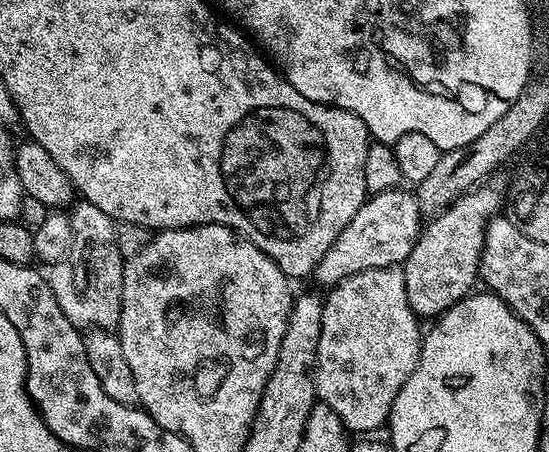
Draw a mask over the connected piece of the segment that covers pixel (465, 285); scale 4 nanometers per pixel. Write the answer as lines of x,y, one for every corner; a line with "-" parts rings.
478,185
466,195
460,195
447,209
432,216
422,226
421,236
415,241
415,249
406,257
403,264
403,281
407,285
407,305
419,317
433,315
440,317
451,310
461,299
474,290
473,282
478,282
479,261
485,240
485,225
503,207
503,195
490,185

